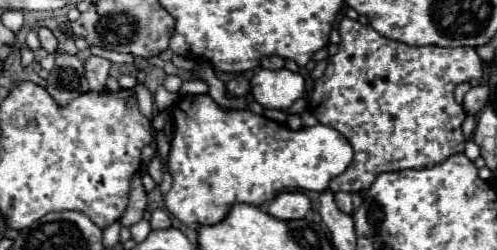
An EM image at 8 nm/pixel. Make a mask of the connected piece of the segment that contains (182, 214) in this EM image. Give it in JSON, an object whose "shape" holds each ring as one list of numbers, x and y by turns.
{"shape":[[183,96,171,106,175,134,169,152,173,186,165,208,187,226,219,224,241,202,261,206,285,188,323,192,353,160,351,144,331,126,311,126,299,132,249,110,221,110,211,96]]}

